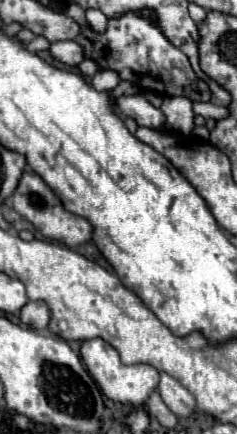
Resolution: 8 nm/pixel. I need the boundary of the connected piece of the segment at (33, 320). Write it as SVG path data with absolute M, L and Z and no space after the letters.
M28 301L26 307L22 307L20 311L20 321L36 331L42 331L48 327L50 321L50 309L46 307L46 303L38 303L38 301Z

